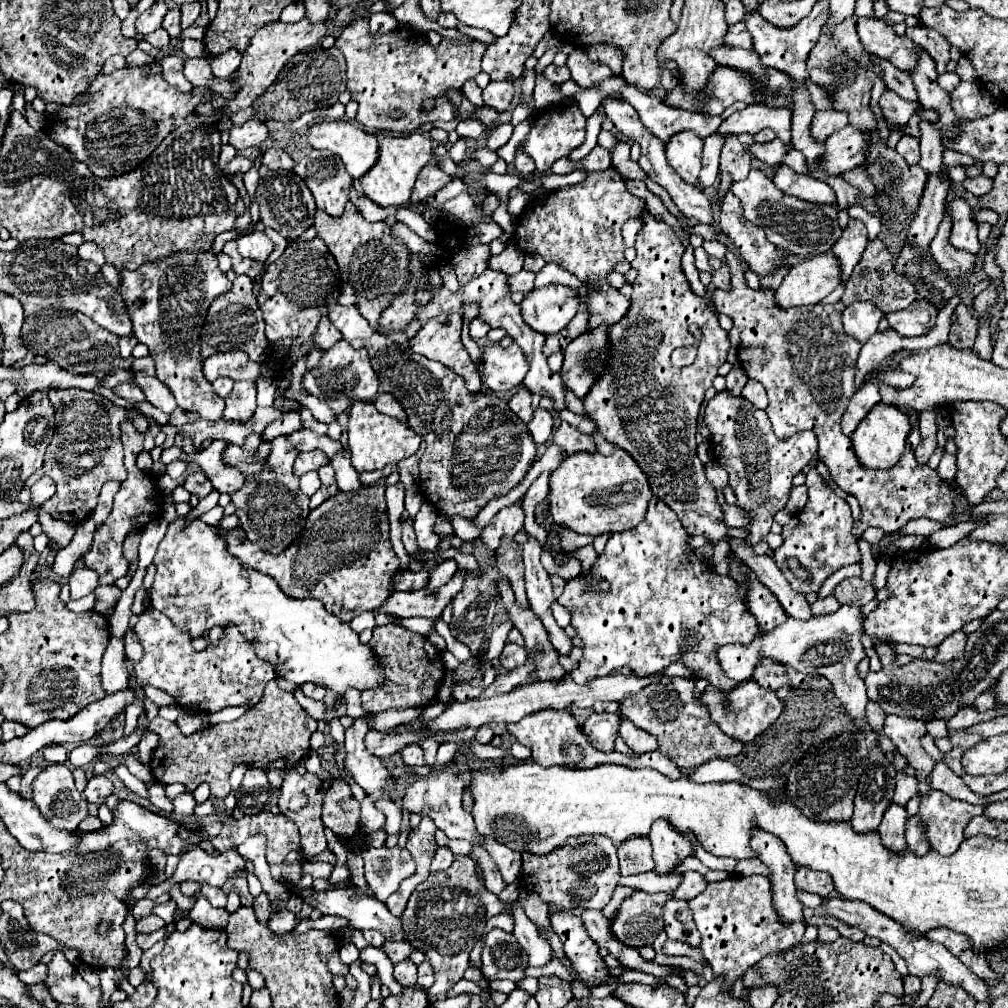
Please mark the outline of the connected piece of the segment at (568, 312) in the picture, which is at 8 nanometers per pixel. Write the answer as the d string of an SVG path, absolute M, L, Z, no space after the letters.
M543 286L525 294L521 302L523 320L537 332L549 336L563 330L579 310L581 296L575 288Z

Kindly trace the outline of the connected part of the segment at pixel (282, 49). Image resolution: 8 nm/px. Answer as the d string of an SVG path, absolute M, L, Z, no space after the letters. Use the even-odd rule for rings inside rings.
M301 18L295 24L283 24L283 22L275 22L275 24L267 24L263 26L253 38L251 44L247 46L247 52L243 54L241 66L239 70L229 78L231 82L241 86L241 92L237 94L235 100L229 100L223 112L217 112L219 116L243 110L247 106L251 106L255 102L257 96L261 96L279 76L279 72L283 70L283 66L287 64L287 60L299 52L307 52L311 48L317 48L321 44L321 40L327 34L327 20L323 22L311 22L309 18Z

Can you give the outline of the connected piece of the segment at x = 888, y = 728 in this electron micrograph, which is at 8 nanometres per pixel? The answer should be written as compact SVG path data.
M887 716L885 720L885 734L893 740L899 752L909 760L909 764L917 772L919 794L927 794L933 788L929 786L929 774L935 768L935 760L923 750L921 738L927 734L927 728L921 720L911 720L907 716Z

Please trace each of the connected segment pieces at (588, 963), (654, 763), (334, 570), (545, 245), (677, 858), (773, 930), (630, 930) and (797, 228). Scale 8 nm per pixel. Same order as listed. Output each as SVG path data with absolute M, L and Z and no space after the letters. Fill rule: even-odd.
M549 912L551 928L563 942L565 956L571 960L573 968L587 986L607 984L607 968L599 956L599 946L589 938L579 916L571 912Z
M543 710L543 712L535 712L525 716L521 722L517 724L507 724L507 732L523 746L533 750L533 762L541 764L541 766L553 766L553 764L563 764L563 766L571 766L571 768L593 768L597 764L605 764L605 762L615 762L615 764L639 764L639 768L651 766L667 776L681 776L679 768L675 766L675 762L671 758L667 758L661 752L649 752L649 754L633 754L633 756L625 756L619 752L599 752L595 748L591 748L587 736L583 736L575 716L571 712L559 712L559 710Z
M369 486L365 492L375 492L375 496L349 498L347 492L339 490L327 498L309 512L303 532L281 554L263 552L243 538L241 526L225 536L227 550L243 564L271 576L287 596L297 600L317 598L339 620L351 622L357 614L377 610L387 600L391 576L399 570L399 558L389 540L385 486Z
M611 166L603 172L591 172L585 182L575 186L565 186L557 192L547 194L545 202L531 202L519 216L517 232L513 236L515 244L525 254L539 254L545 262L553 262L579 280L591 280L593 286L579 288L589 304L589 328L599 324L617 324L629 310L631 298L619 294L609 284L603 284L607 274L617 262L623 262L623 238L621 226L629 218L637 218L645 202L625 188L625 178Z
M657 820L651 826L649 840L653 844L655 872L669 874L673 872L685 858L695 854L693 844L679 832L675 832L665 820Z
M729 876L727 880L721 882L709 882L707 888L695 896L693 900L689 900L697 930L701 932L703 944L701 944L701 954L707 958L707 962L713 968L715 976L721 976L725 980L725 990L731 990L737 978L743 978L745 972L755 966L761 958L769 956L769 954L779 954L785 952L789 948L793 948L795 944L799 944L803 932L805 932L805 924L789 924L783 926L779 924L777 916L775 916L775 908L771 904L771 890L769 890L769 880L765 876Z
M633 892L621 902L617 914L613 916L611 934L631 948L651 946L665 926L661 908L669 898L673 898L673 892Z
M751 170L749 176L731 186L731 192L741 200L743 214L749 222L763 228L767 240L777 248L801 256L823 256L829 254L833 244L839 240L843 228L837 222L837 208L833 204L813 204L795 196L783 194L771 178L761 170Z

